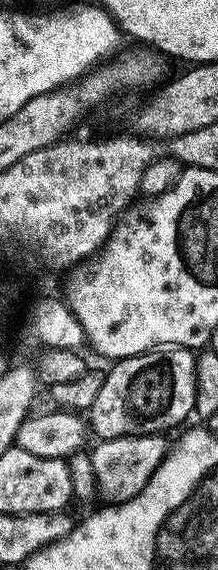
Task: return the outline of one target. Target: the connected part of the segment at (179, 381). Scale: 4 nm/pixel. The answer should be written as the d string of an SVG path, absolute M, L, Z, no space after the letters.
M173 348L153 357L145 360L150 362L142 366L136 366L138 363L133 360L118 361L114 365L117 367L104 375L102 388L87 411L91 430L93 426L98 439L169 432L165 430L179 425L185 417L193 414L197 391L197 363L194 355L188 349Z

